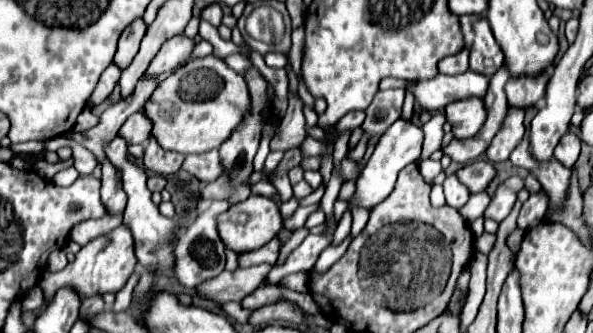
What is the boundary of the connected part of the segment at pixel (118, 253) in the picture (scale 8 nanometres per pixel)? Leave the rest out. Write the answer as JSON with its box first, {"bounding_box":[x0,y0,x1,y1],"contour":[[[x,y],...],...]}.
{"bounding_box":[39,225,137,297],"contour":[[[125,225],[115,227],[107,235],[99,235],[93,241],[89,241],[81,251],[77,253],[75,261],[69,263],[65,269],[51,273],[45,271],[39,285],[41,287],[65,287],[65,285],[75,285],[81,293],[81,297],[91,297],[91,295],[103,295],[107,291],[117,293],[129,279],[129,275],[135,271],[137,259],[133,253],[133,235]]]}

